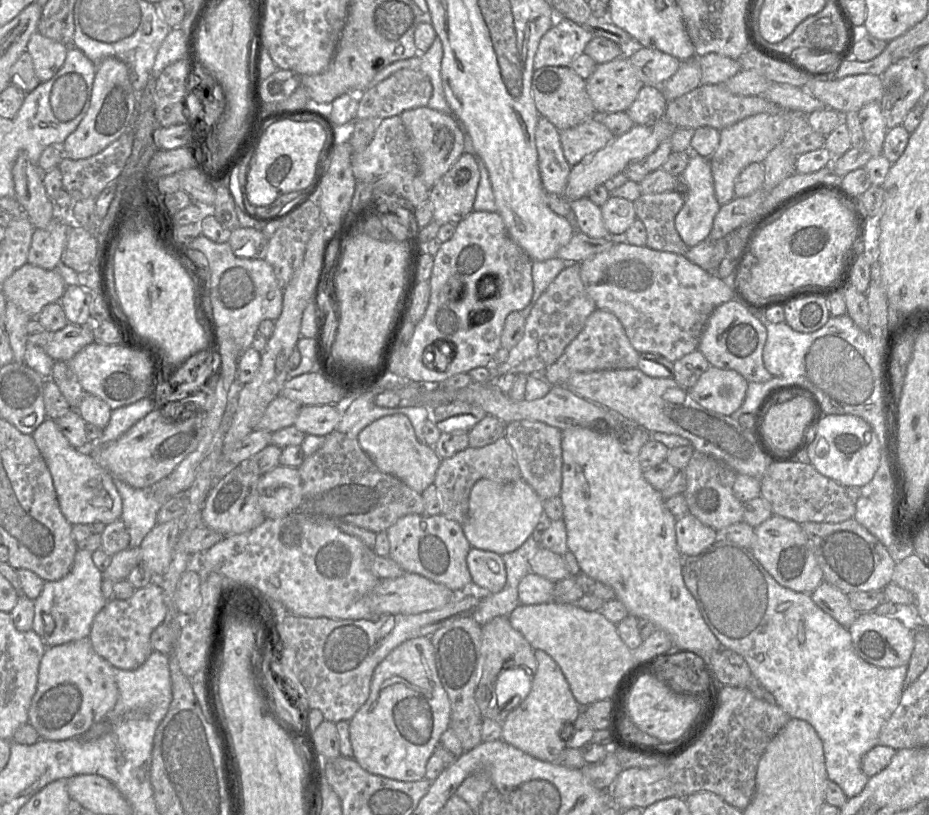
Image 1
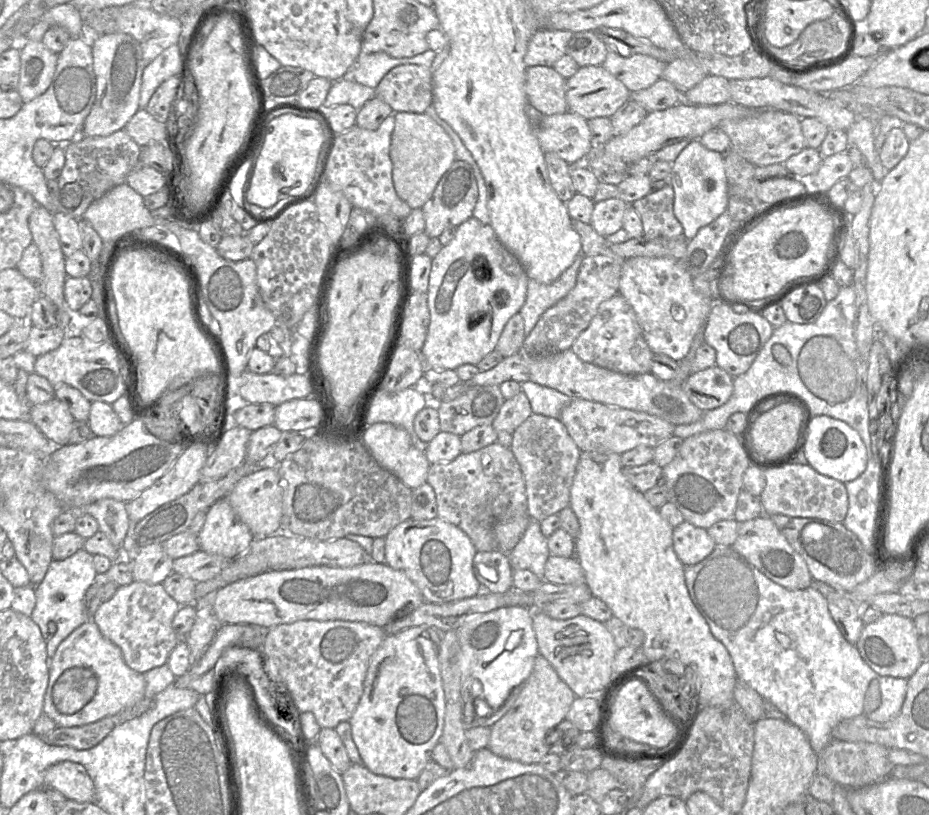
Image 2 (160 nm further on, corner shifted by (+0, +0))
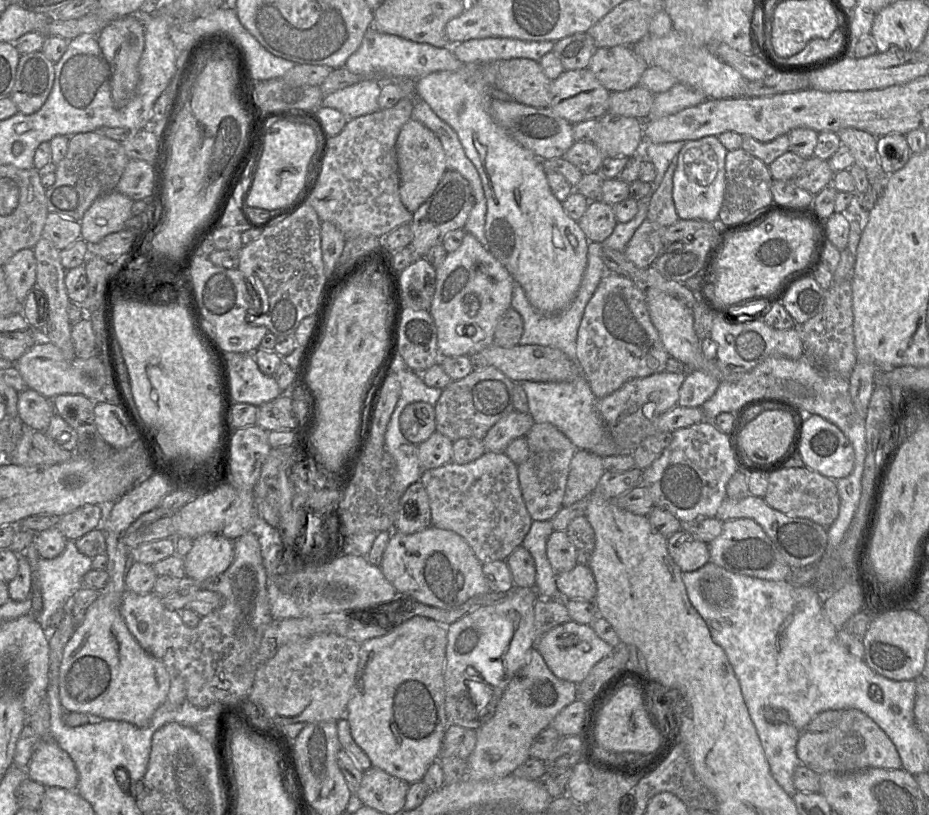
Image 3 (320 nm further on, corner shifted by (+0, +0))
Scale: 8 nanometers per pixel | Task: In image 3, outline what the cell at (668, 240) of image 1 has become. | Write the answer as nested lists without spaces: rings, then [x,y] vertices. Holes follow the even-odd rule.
[[[676,156],[672,159],[658,188],[652,193],[648,205],[646,219],[663,227],[668,227],[679,219],[673,201],[673,175],[677,163]]]

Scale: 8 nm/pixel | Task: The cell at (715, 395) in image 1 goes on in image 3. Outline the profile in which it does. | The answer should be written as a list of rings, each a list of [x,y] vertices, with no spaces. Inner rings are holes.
[[[688,370],[679,390],[678,405],[681,407],[701,407],[719,387],[720,380],[698,370]]]

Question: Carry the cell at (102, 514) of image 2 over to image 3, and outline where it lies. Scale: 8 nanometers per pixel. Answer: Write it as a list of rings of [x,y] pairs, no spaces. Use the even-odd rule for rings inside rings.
[[[106,532],[105,540],[109,580],[99,591],[97,599],[86,609],[83,622],[76,627],[64,648],[59,671],[59,698],[64,711],[92,714],[106,720],[126,721],[142,728],[150,723],[156,709],[167,700],[171,672],[162,660],[147,653],[127,628],[120,613],[120,605],[126,590],[125,565],[130,548],[123,541],[123,533]]]

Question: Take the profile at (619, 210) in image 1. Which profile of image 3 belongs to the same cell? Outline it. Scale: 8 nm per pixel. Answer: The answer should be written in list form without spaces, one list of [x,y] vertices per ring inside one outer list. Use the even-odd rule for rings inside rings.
[[[590,201],[577,223],[590,242],[602,243],[612,234],[617,224],[613,205]]]

